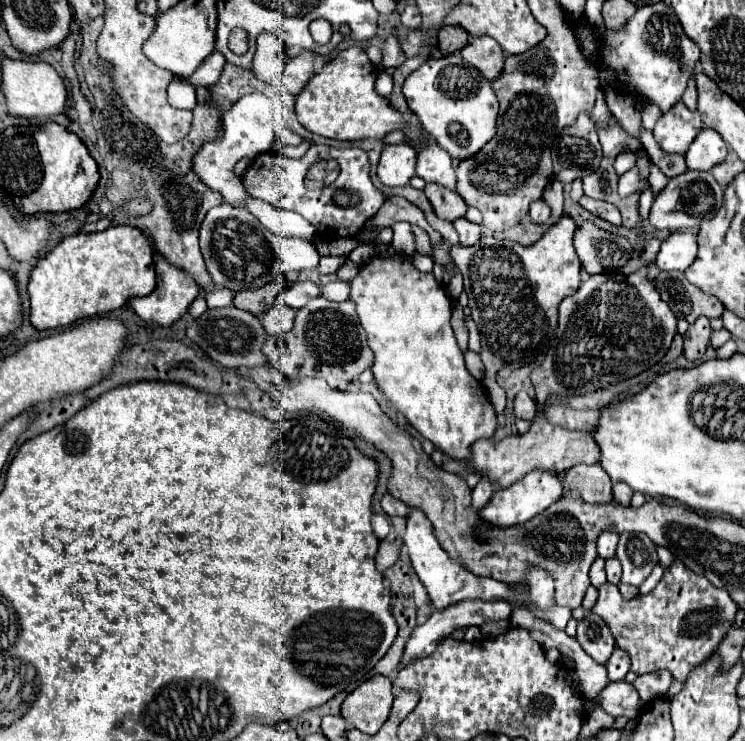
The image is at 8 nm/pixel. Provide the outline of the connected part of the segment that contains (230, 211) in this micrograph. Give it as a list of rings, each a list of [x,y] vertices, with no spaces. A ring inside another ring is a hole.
[[[220,204],[206,214],[200,226],[200,252],[212,282],[234,292],[256,290],[276,278],[286,276],[288,272],[316,268],[320,260],[320,254],[312,242],[274,234],[248,210],[232,208],[228,204]]]

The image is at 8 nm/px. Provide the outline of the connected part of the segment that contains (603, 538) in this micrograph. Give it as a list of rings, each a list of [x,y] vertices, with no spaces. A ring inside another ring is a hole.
[[[602,532],[598,538],[598,554],[602,558],[612,558],[618,546],[618,534],[614,532]]]

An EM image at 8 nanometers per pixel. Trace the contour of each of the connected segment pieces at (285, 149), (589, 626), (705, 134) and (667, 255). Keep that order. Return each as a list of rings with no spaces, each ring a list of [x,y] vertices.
[[[274,140],[272,148],[274,148],[274,150],[278,150],[280,154],[288,156],[288,158],[300,158],[300,156],[304,156],[304,152],[308,150],[308,146],[310,146],[310,144],[312,144],[310,140],[304,140],[300,146],[284,146],[284,144],[280,144],[278,140]]]
[[[588,612],[586,618],[578,624],[576,638],[582,644],[582,650],[590,658],[594,658],[598,664],[606,664],[608,656],[616,648],[616,642],[614,642],[614,636],[612,636],[610,628],[594,612]]]
[[[702,128],[686,152],[686,166],[690,170],[710,170],[714,164],[724,160],[728,146],[716,130]]]
[[[674,232],[662,242],[660,252],[656,256],[656,266],[666,272],[674,272],[674,270],[684,272],[692,264],[692,258],[696,258],[696,252],[698,252],[698,244],[694,234]]]

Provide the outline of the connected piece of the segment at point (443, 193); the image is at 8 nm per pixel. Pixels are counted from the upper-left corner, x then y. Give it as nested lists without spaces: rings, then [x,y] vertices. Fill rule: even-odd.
[[[426,184],[424,188],[428,200],[432,200],[432,206],[436,208],[438,216],[444,216],[444,220],[456,220],[460,216],[466,214],[466,204],[462,200],[462,196],[456,190],[444,188],[440,184]]]

